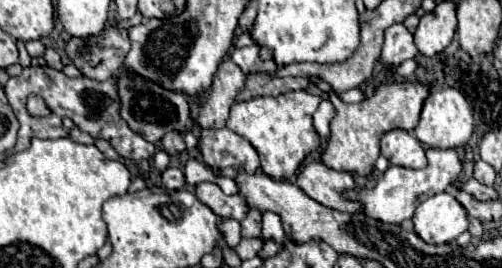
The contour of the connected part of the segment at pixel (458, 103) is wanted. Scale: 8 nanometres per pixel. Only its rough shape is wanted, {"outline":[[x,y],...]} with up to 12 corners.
{"outline":[[453,87],[433,89],[413,133],[459,149],[473,135],[471,107]]}

